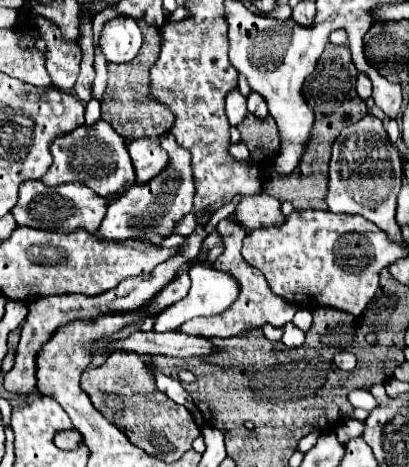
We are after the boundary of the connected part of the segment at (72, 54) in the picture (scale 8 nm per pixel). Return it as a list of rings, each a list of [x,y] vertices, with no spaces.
[[[37,19],[37,29],[47,43],[45,59],[53,87],[71,91],[79,73],[79,59],[77,59],[79,45],[75,41],[65,43],[65,39],[61,39],[61,29],[55,23],[49,23],[47,19]]]

